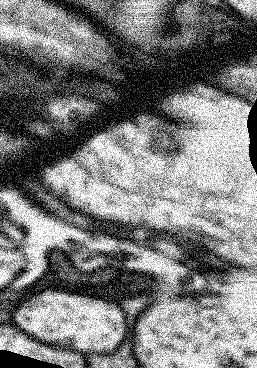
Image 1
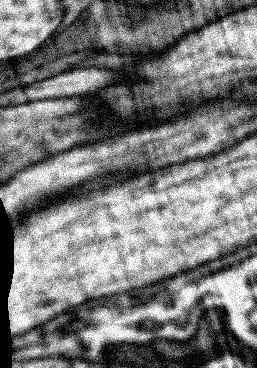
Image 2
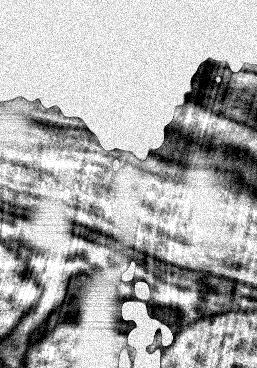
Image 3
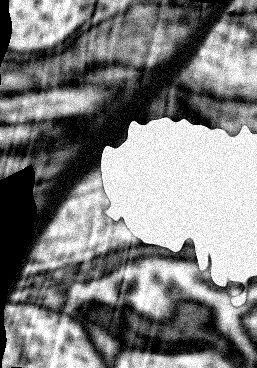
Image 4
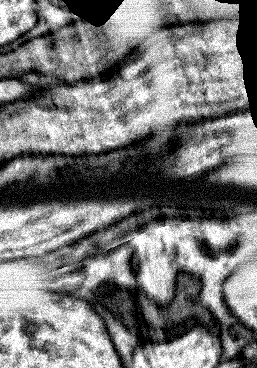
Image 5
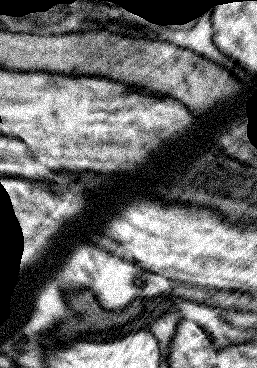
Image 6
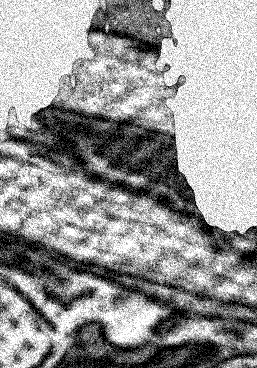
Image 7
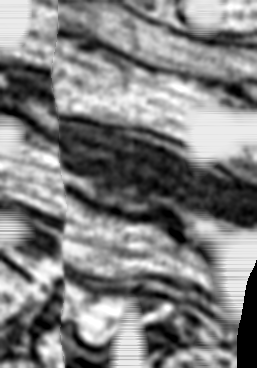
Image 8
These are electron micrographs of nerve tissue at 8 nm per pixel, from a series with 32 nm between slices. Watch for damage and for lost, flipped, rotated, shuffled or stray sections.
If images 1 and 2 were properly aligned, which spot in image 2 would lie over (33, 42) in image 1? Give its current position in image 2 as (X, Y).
(235, 62)

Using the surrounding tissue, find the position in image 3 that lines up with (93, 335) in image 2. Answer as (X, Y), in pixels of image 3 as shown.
(186, 298)

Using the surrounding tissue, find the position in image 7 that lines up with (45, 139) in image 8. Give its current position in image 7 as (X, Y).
(84, 180)

